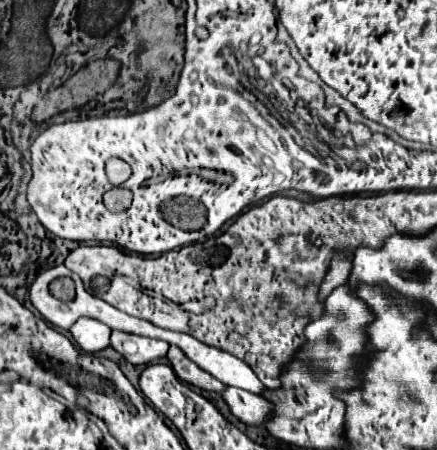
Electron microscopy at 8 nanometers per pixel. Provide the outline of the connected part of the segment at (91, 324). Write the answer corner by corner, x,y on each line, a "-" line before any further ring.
80,318
70,328
70,334
86,354
96,354
110,346
110,328
94,318

